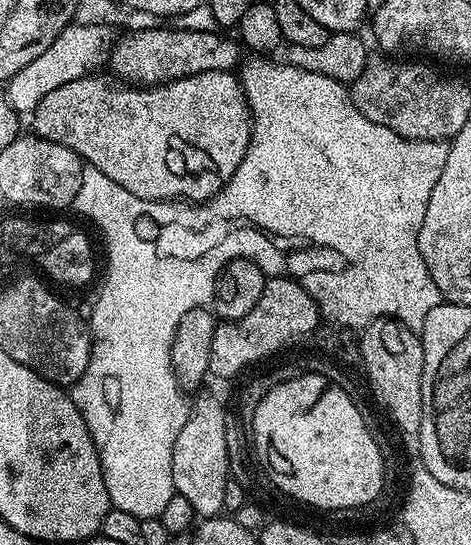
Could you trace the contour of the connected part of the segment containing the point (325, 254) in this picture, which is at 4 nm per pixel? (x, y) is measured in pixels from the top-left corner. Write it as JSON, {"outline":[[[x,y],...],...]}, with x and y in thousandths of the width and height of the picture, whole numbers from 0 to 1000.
{"outline":[[[533,108],[505,128],[507,150],[524,176],[533,198],[533,261],[520,277],[520,292],[503,306],[503,314],[482,330],[471,350],[429,372],[391,372],[386,367],[310,369],[240,336],[231,321],[214,321],[214,314],[191,306],[178,308],[172,345],[159,360],[157,389],[187,398],[219,426],[219,442],[227,448],[227,510],[219,516],[219,532],[202,552],[202,569],[189,582],[189,602],[197,613],[200,639],[193,644],[193,664],[180,673],[180,688],[149,708],[151,738],[172,754],[180,769],[180,783],[189,783],[189,798],[206,820],[206,835],[214,846],[214,864],[223,879],[223,901],[231,901],[238,934],[255,934],[295,950],[297,956],[318,949],[338,949],[359,916],[367,916],[372,888],[367,886],[367,813],[376,813],[376,798],[384,798],[384,783],[406,765],[406,743],[399,723],[382,706],[363,672],[363,639],[376,600],[384,585],[412,567],[446,561],[456,549],[456,527],[465,499],[495,475],[518,472],[537,483],[567,508],[611,508],[660,530],[686,558],[694,574],[718,582],[737,594],[783,591],[788,585],[834,582],[849,596],[870,604],[896,606],[902,578],[919,571],[936,556],[928,519],[919,519],[919,505],[911,505],[911,490],[902,490],[902,475],[894,475],[890,459],[890,426],[894,402],[902,402],[902,380],[911,380],[911,358],[919,358],[919,343],[928,328],[936,328],[936,312],[945,306],[945,292],[953,292],[953,266],[945,259],[864,259],[851,248],[826,240],[826,233],[792,226],[792,218],[775,218],[745,180],[745,165],[715,145],[699,145],[699,138],[673,138],[665,130],[639,130],[618,119],[575,112],[584,108]]]}

